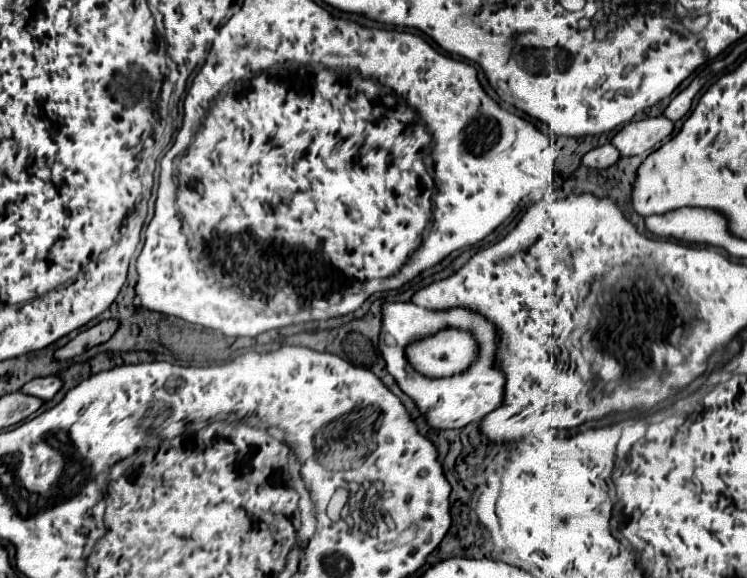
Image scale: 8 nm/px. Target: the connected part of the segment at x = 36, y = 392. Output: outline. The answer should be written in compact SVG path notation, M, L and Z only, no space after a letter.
M47 375L47 377L37 377L37 379L31 379L29 383L25 383L21 387L21 393L27 393L27 395L47 401L47 399L53 399L53 395L59 391L59 387L61 387L59 377Z

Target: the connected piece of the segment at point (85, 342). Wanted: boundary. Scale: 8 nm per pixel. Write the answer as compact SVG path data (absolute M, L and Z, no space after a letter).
M109 319L109 321L101 321L97 323L95 327L89 327L85 331L81 331L73 341L69 341L67 345L59 347L55 351L55 361L63 363L63 361L71 361L73 357L79 357L83 355L87 349L99 345L99 343L105 343L117 329L117 321L115 319Z

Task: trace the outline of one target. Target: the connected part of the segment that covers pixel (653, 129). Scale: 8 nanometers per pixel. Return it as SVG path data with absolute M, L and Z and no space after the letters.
M651 117L643 121L627 123L623 129L615 133L611 143L619 149L621 157L641 155L659 147L673 131L673 123L665 121L665 117Z

